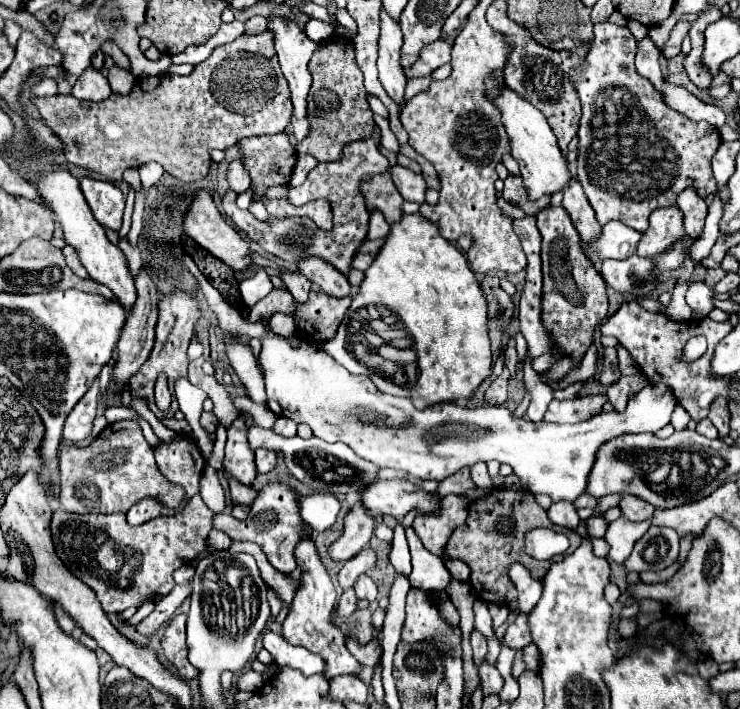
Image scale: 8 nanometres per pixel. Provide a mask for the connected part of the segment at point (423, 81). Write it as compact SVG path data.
M430 76L411 79L406 85L405 98L404 102L399 105L399 113L402 112L408 103L408 100L410 100L412 96L415 96L419 92L427 90L431 84L431 81L432 79Z

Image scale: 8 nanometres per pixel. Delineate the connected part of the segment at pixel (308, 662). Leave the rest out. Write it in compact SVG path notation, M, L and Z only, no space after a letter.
M264 632L262 634L262 646L272 654L274 662L278 666L292 666L302 670L302 674L314 674L314 672L322 672L324 670L324 662L320 656L308 652L306 648L300 646L292 646L288 644L280 634L274 632Z

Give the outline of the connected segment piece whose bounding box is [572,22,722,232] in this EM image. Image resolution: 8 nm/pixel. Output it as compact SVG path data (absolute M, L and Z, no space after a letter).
M598 22L594 24L590 54L580 68L572 70L572 80L582 100L582 120L578 130L578 182L582 184L600 224L620 220L626 226L644 232L648 228L648 216L656 208L674 206L682 190L694 188L700 198L708 198L716 192L710 160L722 140L720 132L708 122L692 122L670 110L664 104L662 94L636 72L634 54L636 40L628 26Z

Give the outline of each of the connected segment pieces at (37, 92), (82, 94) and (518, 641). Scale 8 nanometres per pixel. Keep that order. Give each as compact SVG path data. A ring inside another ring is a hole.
M44 78L40 84L36 84L36 86L32 88L32 92L34 92L34 96L52 96L52 94L58 92L56 80L52 80L52 78Z
M94 68L84 70L84 74L76 80L76 84L72 88L72 96L80 98L80 100L92 100L92 102L106 100L110 94L112 94L112 90L110 90L106 76L102 76Z
M518 614L516 620L508 626L504 644L512 650L520 650L532 642L532 636L528 634L528 614Z

